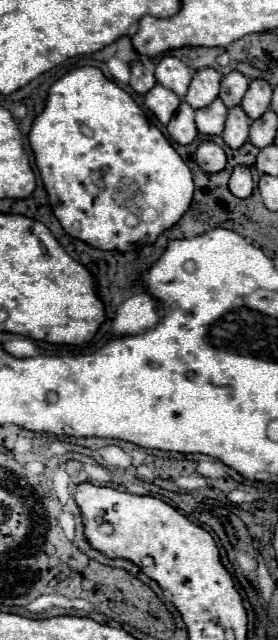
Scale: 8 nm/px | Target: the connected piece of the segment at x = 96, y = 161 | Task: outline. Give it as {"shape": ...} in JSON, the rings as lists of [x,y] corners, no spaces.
{"shape":[[[77,68],[49,88],[45,110],[35,118],[29,132],[29,144],[51,208],[63,230],[93,248],[129,252],[153,244],[159,234],[179,222],[191,204],[193,178],[189,166],[163,132],[147,122],[145,112],[135,100],[107,80],[99,68]]]}

